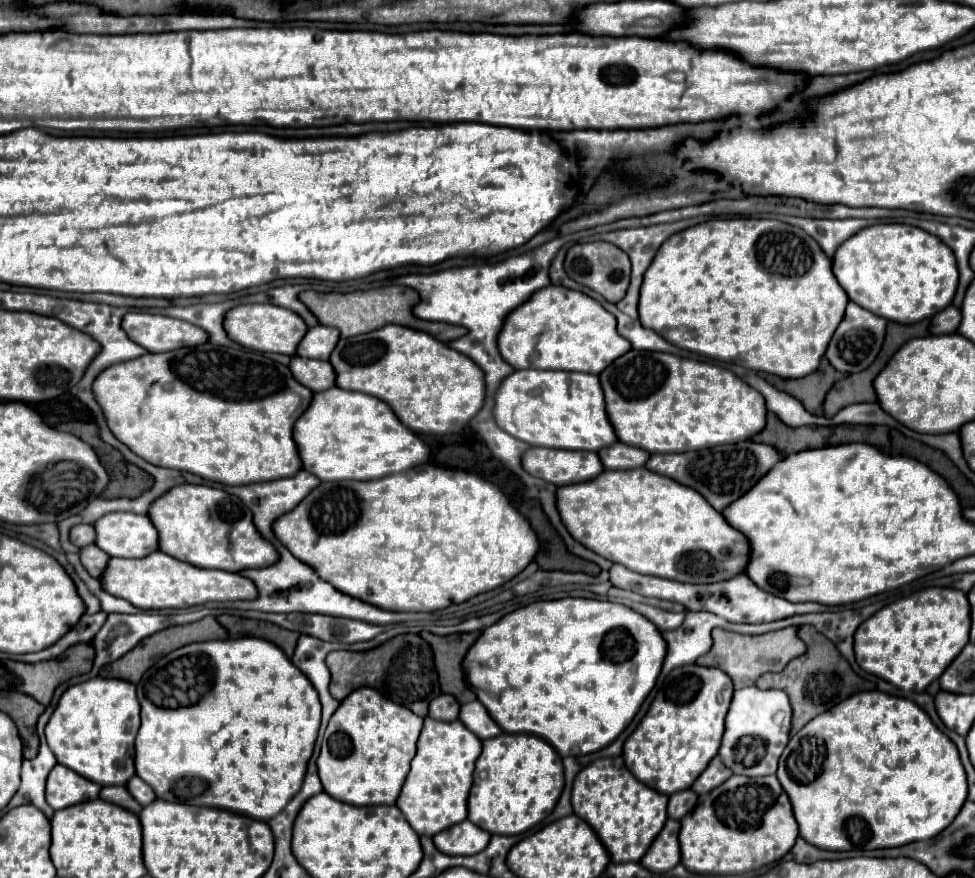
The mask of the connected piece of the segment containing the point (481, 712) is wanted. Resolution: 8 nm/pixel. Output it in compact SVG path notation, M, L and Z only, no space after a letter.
M472 701L472 703L466 703L460 707L460 717L458 717L462 723L466 723L466 727L476 735L480 737L482 741L484 739L490 739L490 737L496 737L502 733L502 729L496 725L496 721L488 715L488 711L484 709L484 705L480 701Z

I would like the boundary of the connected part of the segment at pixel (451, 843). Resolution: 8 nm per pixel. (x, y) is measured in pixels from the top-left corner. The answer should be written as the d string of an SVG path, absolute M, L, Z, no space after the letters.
M462 821L434 835L434 845L446 855L476 855L488 845L488 841L488 831L480 831L480 827L470 821Z

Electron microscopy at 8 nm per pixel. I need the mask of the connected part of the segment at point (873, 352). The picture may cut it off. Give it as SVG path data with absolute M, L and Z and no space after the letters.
M850 301L846 307L846 315L844 315L842 323L838 325L838 329L828 345L828 351L826 351L826 357L832 363L832 367L842 373L858 373L858 371L864 371L866 367L870 367L874 363L876 355L880 353L880 347L882 347L882 341L886 335L886 323L888 323L886 319L872 315L870 311L864 311L860 305Z

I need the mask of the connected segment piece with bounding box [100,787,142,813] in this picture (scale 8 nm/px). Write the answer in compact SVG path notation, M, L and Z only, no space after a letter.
M102 787L100 791L100 799L110 801L114 805L120 805L132 813L138 813L142 807L136 803L136 799L132 799L132 795L128 793L126 787Z

